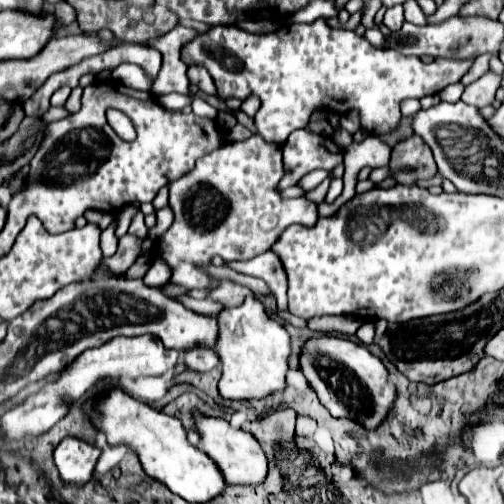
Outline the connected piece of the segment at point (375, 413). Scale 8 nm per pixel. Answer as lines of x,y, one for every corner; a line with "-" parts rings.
337,336
309,338
301,346
299,366
303,376
317,392
319,402
331,412
331,416
351,418
363,424
367,430
377,428
385,420
397,398
397,390
387,384
387,370
383,362
373,356
363,344
351,340

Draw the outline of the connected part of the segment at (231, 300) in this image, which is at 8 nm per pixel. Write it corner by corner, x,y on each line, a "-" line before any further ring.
219,280
219,286
211,292
211,300
223,306
239,306
245,296
253,296
253,292
231,280

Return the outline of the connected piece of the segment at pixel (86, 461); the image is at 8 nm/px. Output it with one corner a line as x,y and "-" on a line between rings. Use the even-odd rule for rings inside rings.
67,436
55,450
55,466
59,468
61,480
67,484
83,486
95,468
101,450
89,442

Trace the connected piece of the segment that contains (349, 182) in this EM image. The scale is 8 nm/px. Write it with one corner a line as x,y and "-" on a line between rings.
367,136
361,144
349,144
343,150
343,164
345,164
345,188
343,194
336,199
336,212
339,208
355,196
355,182
357,182
357,174
363,166
387,166
389,162
389,154
391,148
387,144
383,144
377,136

